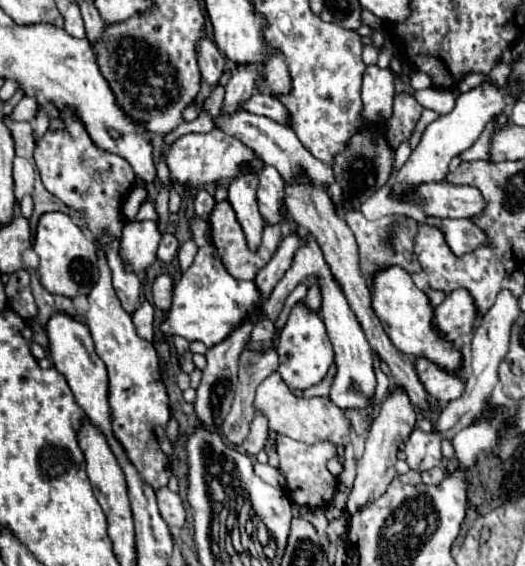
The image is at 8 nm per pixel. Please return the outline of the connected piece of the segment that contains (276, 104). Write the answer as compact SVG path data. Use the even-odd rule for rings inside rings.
M254 94L246 104L244 104L244 110L252 112L252 114L262 114L278 124L284 124L290 128L290 116L288 116L288 110L284 108L284 104L276 98L270 98L270 96L262 96L262 94Z

